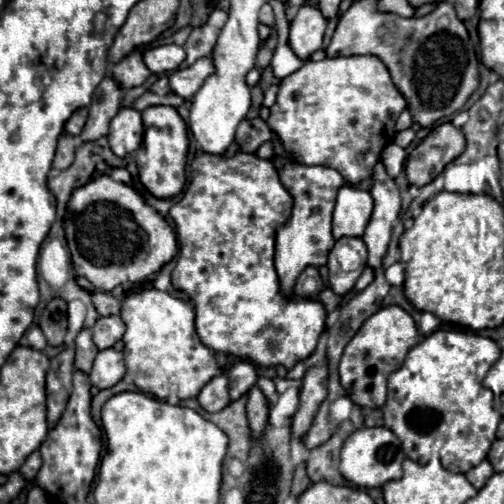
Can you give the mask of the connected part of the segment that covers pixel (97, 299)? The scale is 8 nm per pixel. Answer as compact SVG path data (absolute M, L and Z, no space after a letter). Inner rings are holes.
M92 292L92 302L94 302L94 308L98 310L100 316L116 316L120 314L120 302L108 294L108 292Z

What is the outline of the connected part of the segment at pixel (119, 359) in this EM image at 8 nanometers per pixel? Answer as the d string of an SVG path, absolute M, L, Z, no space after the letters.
M106 348L98 352L94 360L94 368L90 372L90 380L96 388L102 390L118 384L124 378L124 374L126 374L124 354L114 348Z

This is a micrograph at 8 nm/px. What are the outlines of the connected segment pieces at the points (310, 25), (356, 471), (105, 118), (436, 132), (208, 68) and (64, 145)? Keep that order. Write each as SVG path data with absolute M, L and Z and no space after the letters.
M304 4L298 10L294 20L290 22L288 44L300 60L310 60L310 56L322 48L326 24L328 20L320 14L318 8Z
M362 426L344 440L340 452L340 474L358 488L380 488L388 480L400 480L404 458L406 454L402 452L400 440L392 434L392 430L384 426L376 428Z
M106 76L98 84L98 88L92 96L90 116L88 116L88 122L80 134L82 140L98 140L100 136L108 134L110 120L120 110L120 100L122 100L120 84L116 84L116 80L112 76Z
M444 122L436 126L408 156L406 178L410 184L426 186L430 184L448 162L458 158L466 148L466 138L462 130Z
M210 54L210 56L204 56L204 58L196 60L188 68L172 72L170 74L170 88L172 88L174 94L178 94L182 98L192 98L198 92L198 88L202 86L202 82L212 72L216 72L216 68L212 64L212 54Z
M62 134L58 140L58 148L56 148L56 158L54 158L54 168L56 170L66 170L72 162L74 162L74 154L76 154L76 146L74 146L74 138L70 134Z

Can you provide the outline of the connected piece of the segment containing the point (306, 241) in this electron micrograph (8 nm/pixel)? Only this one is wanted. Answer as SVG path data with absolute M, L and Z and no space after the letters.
M284 164L282 170L278 170L280 182L284 184L284 188L290 192L290 196L294 198L292 204L292 212L288 216L288 220L276 230L276 256L274 256L274 264L276 264L276 272L280 276L280 284L282 290L286 294L292 294L294 290L294 282L300 276L300 272L306 266L324 266L328 260L328 252L334 246L334 236L332 236L332 210L334 210L334 202L336 202L336 194L340 190L340 186L356 186L358 190L370 190L374 180L372 176L360 180L360 184L348 184L340 172L336 172L334 168L328 166L306 166L306 164Z

